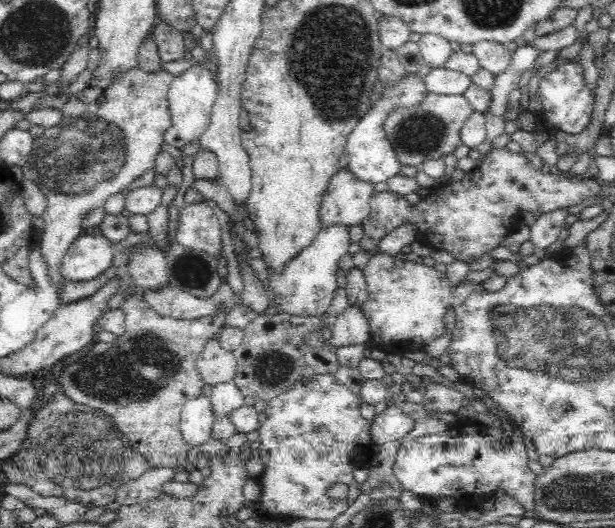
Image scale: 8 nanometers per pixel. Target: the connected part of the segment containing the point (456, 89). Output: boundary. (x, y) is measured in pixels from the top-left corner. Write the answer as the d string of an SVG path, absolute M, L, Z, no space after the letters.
M433 68L428 73L424 82L428 92L442 95L464 95L473 83L472 78L462 73L448 70L447 68Z

